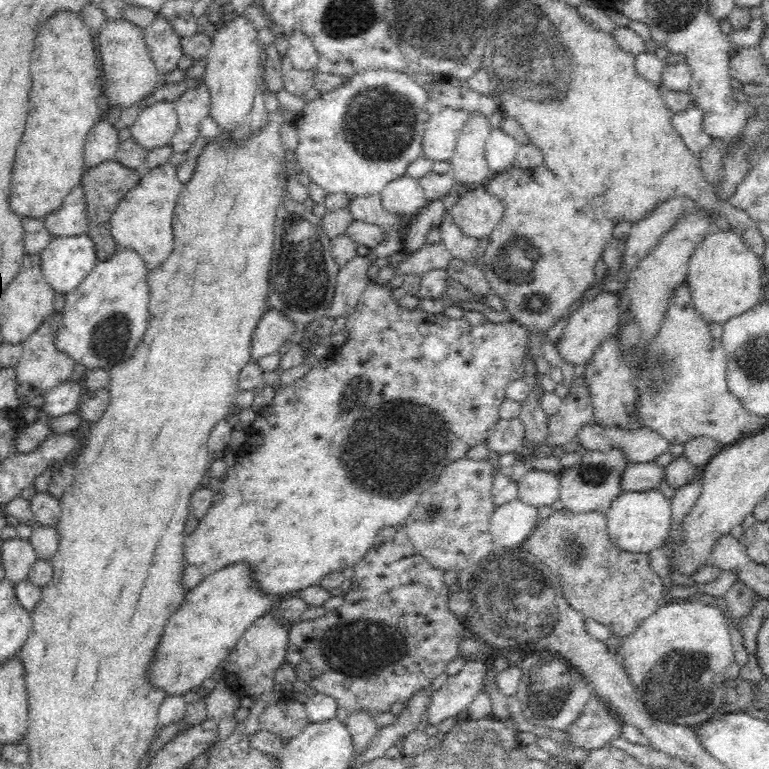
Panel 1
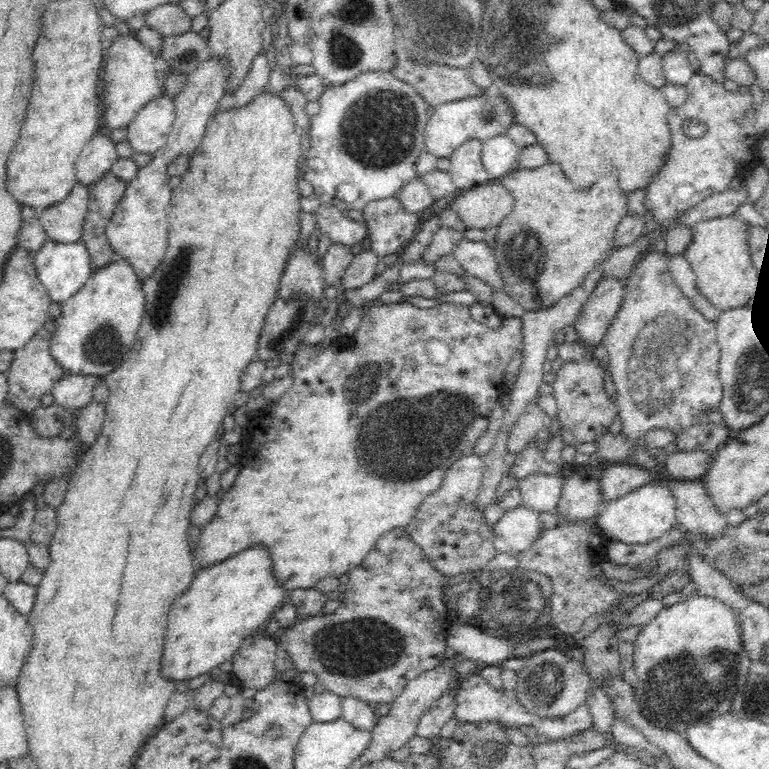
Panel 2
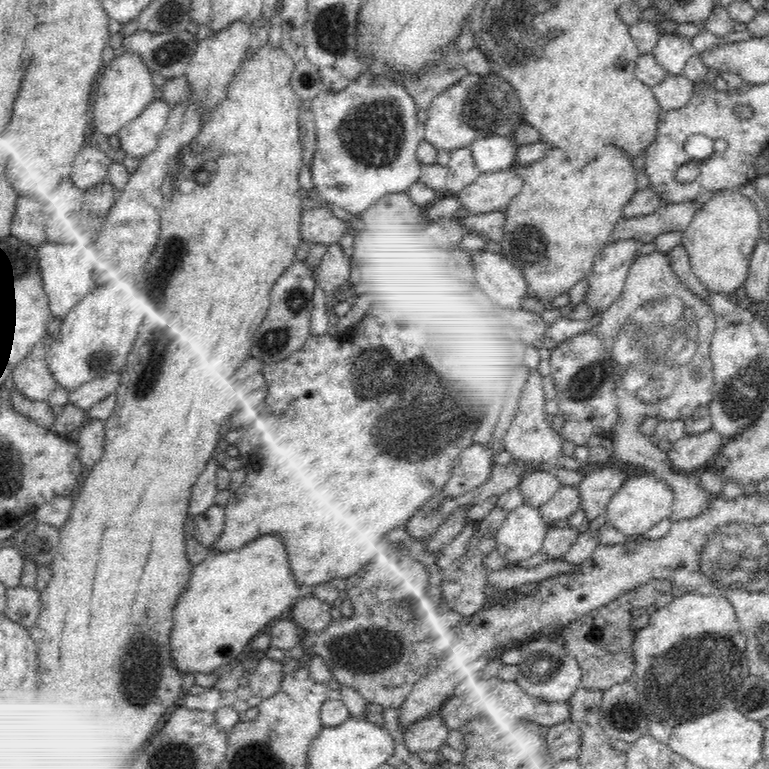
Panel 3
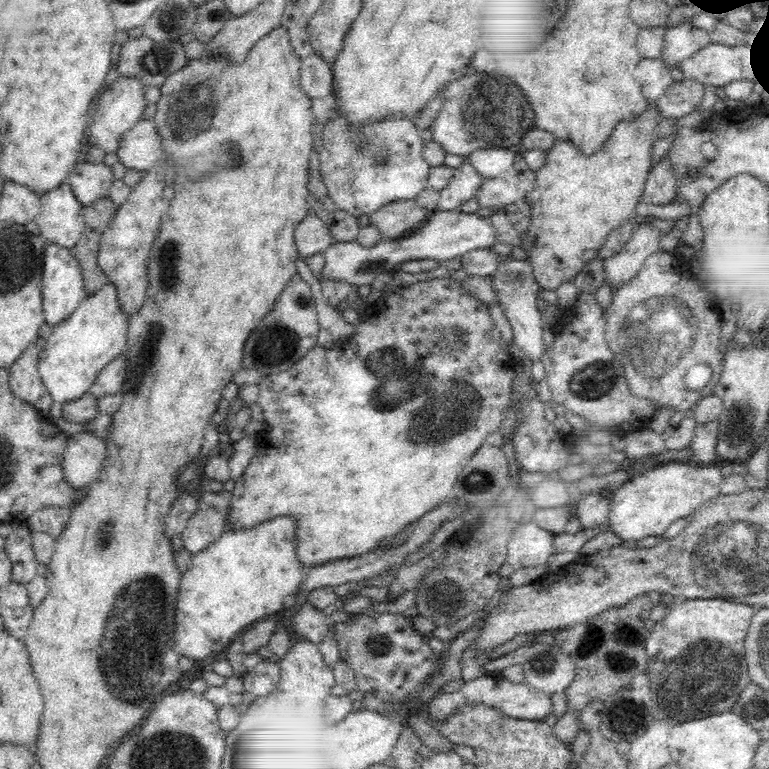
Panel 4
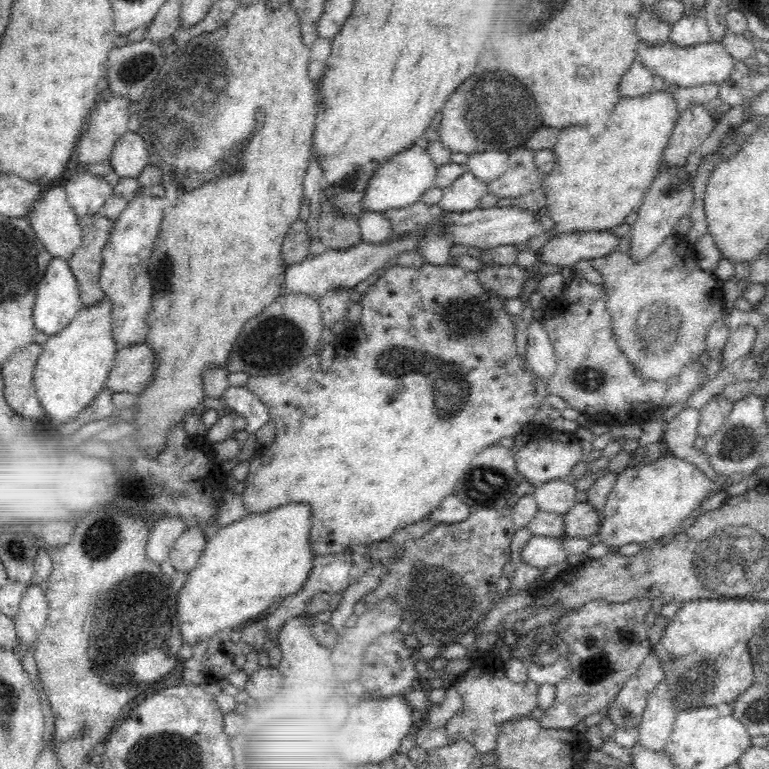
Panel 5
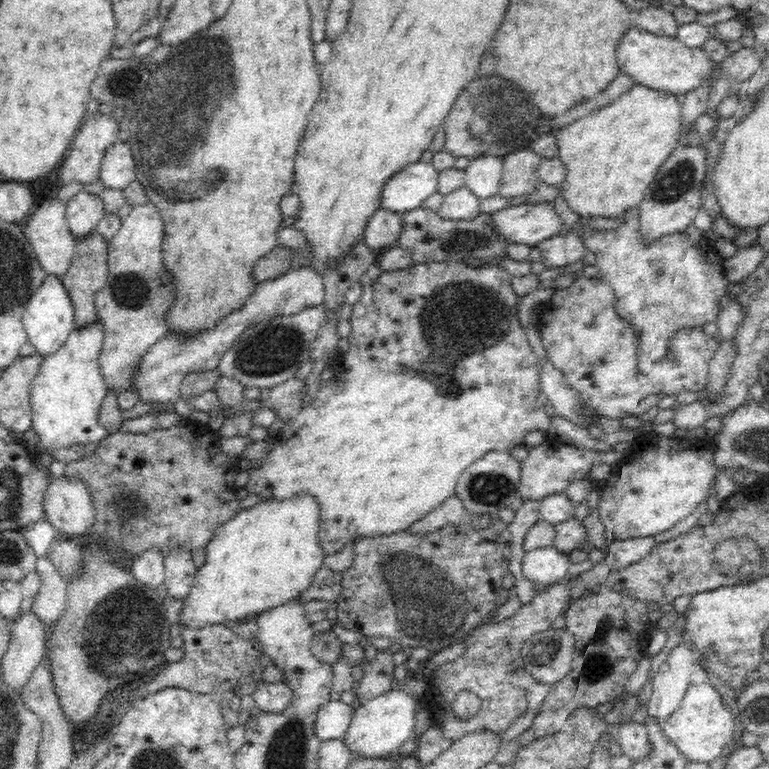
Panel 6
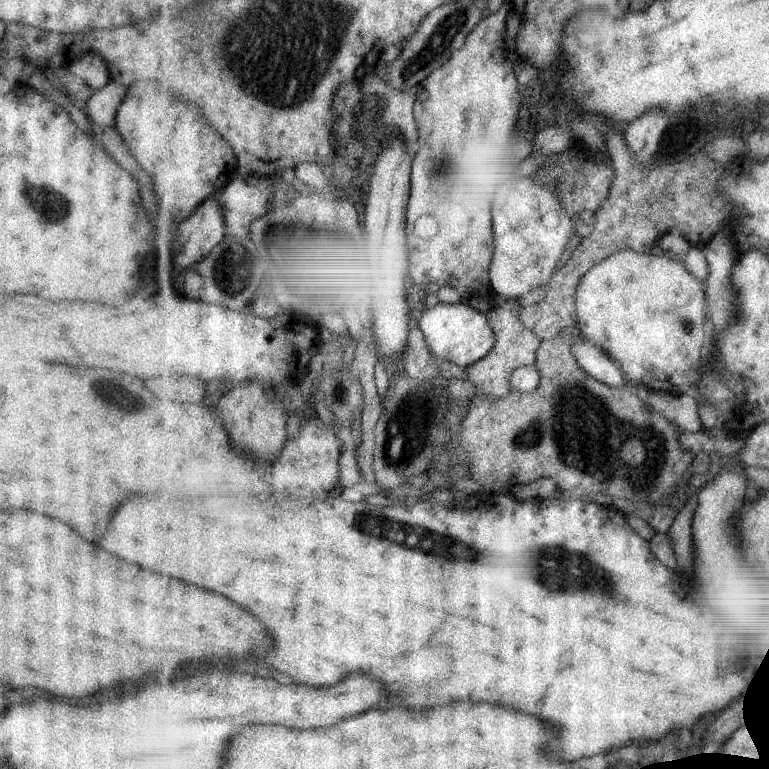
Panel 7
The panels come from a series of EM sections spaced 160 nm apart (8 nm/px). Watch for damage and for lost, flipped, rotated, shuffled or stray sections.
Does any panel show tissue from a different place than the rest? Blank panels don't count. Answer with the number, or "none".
7

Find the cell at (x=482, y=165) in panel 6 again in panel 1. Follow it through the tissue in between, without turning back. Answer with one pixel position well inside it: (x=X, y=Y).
(x=501, y=150)

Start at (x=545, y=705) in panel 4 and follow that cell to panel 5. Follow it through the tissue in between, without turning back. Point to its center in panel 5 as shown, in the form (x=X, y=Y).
(x=490, y=698)

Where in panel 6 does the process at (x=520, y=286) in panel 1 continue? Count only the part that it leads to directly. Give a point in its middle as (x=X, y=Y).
(x=611, y=156)

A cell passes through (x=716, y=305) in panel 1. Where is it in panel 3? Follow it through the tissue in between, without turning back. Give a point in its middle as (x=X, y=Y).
(x=724, y=232)

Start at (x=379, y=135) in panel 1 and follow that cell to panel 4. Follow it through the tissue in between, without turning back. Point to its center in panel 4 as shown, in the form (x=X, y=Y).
(x=384, y=163)

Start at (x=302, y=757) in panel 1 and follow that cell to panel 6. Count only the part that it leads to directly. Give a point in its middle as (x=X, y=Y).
(x=381, y=726)

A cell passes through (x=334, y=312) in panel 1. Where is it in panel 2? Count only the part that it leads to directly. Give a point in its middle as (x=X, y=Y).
(x=361, y=271)

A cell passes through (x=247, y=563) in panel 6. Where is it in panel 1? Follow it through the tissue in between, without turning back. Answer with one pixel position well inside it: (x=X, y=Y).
(x=200, y=637)

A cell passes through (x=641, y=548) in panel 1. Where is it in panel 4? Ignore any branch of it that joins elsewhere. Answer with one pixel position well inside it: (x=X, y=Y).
(x=645, y=507)

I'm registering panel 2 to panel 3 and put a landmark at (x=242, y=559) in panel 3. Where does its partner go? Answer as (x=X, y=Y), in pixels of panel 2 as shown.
(x=238, y=555)

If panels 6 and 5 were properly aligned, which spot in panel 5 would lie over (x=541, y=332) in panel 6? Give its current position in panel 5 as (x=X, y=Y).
(x=543, y=326)

